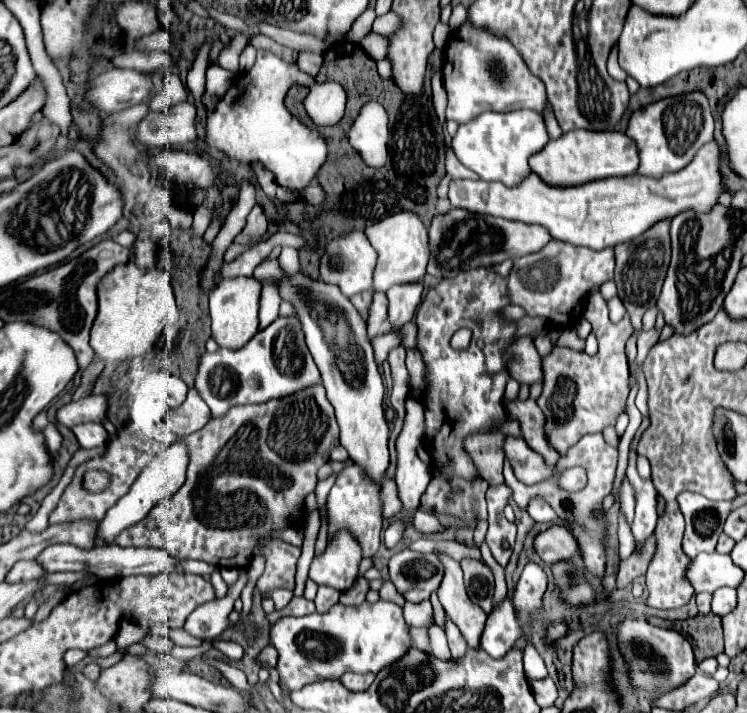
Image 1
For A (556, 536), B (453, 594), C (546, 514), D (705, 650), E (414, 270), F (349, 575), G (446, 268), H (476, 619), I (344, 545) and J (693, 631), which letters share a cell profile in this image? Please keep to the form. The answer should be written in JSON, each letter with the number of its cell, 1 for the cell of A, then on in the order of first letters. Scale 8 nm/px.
{"A":1,"B":2,"C":3,"D":4,"E":5,"F":6,"G":7,"H":2,"I":6,"J":4}

